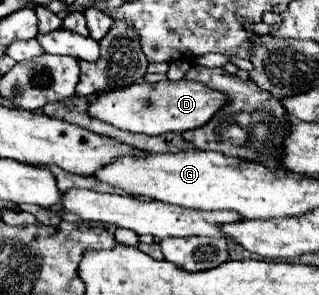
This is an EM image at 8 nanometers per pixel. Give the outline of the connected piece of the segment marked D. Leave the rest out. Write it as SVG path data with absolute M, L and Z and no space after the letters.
M160 81L160 83L136 83L116 91L100 91L96 99L88 105L88 115L110 123L118 129L144 133L144 135L162 135L162 133L184 133L186 129L202 127L222 105L226 97L218 91L204 87L202 83L194 81Z

